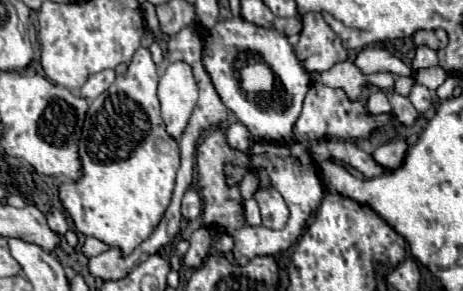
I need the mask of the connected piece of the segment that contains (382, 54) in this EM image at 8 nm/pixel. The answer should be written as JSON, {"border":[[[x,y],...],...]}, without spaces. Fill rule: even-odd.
{"border":[[[383,48],[361,50],[357,54],[355,64],[363,74],[373,74],[373,72],[393,72],[397,76],[409,76],[411,74],[411,68],[407,64],[403,64],[399,58],[395,58],[393,54],[389,54]]]}

